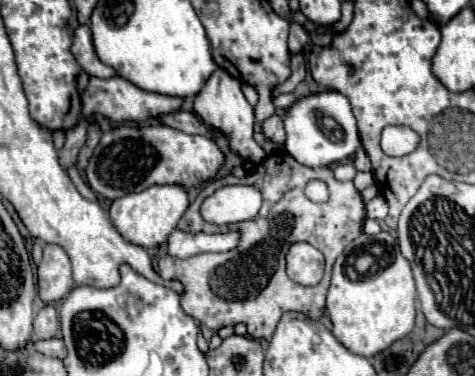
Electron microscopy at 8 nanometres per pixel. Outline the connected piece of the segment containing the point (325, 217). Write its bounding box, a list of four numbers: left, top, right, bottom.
[159,153,365,339]

